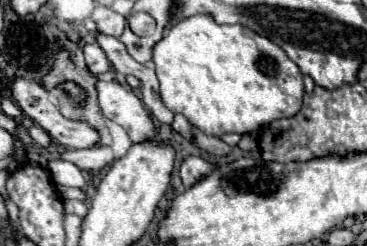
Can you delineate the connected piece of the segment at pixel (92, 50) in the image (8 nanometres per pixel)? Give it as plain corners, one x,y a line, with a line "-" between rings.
86,45
86,63
94,75
110,71
110,63
106,59
106,53
98,45

